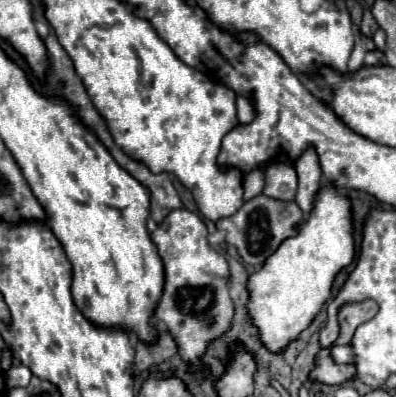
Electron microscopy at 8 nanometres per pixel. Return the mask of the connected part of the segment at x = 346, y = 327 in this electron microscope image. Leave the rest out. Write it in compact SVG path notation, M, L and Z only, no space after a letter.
M365 299L365 301L355 301L355 303L345 303L343 307L339 307L337 319L339 319L339 339L337 343L349 343L349 339L353 337L353 331L369 321L371 317L375 317L377 313L377 303L373 299Z

